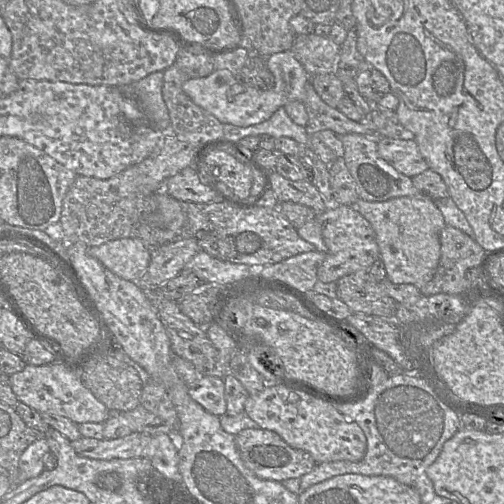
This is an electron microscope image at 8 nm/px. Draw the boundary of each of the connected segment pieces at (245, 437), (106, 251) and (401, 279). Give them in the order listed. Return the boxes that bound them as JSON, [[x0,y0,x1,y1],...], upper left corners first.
[[235,427,317,482],[88,238,151,282],[355,193,446,289]]

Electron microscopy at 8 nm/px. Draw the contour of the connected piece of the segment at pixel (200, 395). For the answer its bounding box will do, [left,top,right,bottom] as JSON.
[189,376,226,416]

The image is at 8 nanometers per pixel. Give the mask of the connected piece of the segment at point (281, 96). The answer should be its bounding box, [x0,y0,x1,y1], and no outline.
[182,50,311,127]

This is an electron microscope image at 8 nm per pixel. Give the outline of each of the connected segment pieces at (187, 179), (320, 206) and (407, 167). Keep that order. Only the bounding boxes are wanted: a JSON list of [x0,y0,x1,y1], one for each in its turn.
[[163,165,221,202],[270,171,330,215],[377,137,429,178]]

